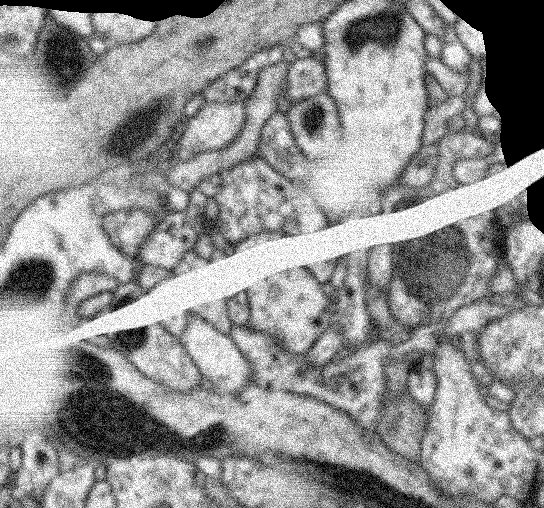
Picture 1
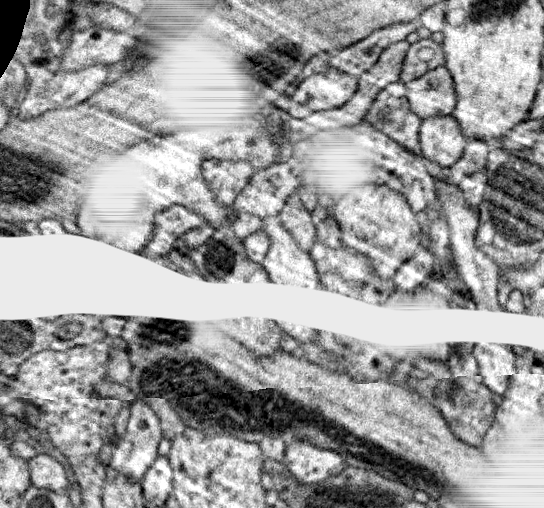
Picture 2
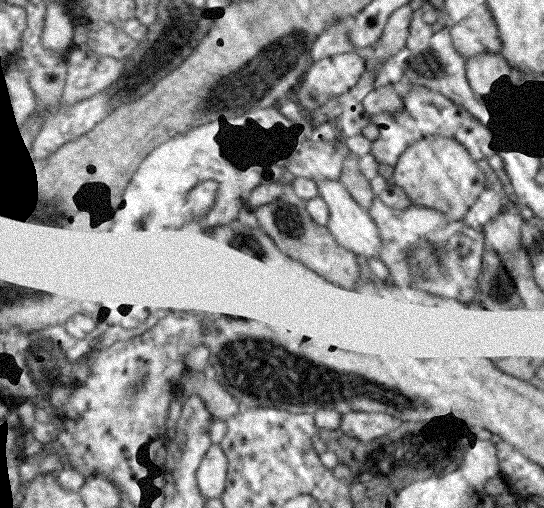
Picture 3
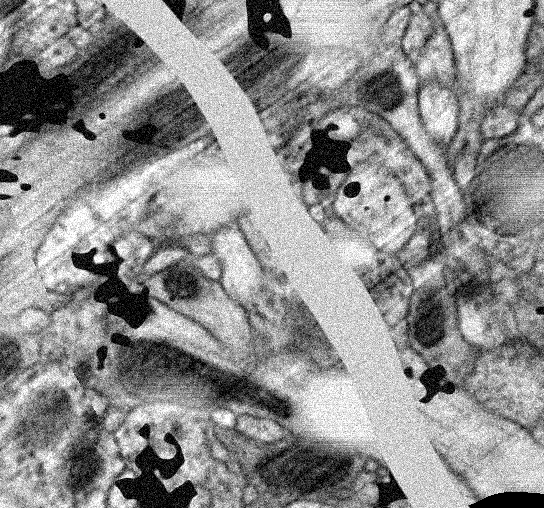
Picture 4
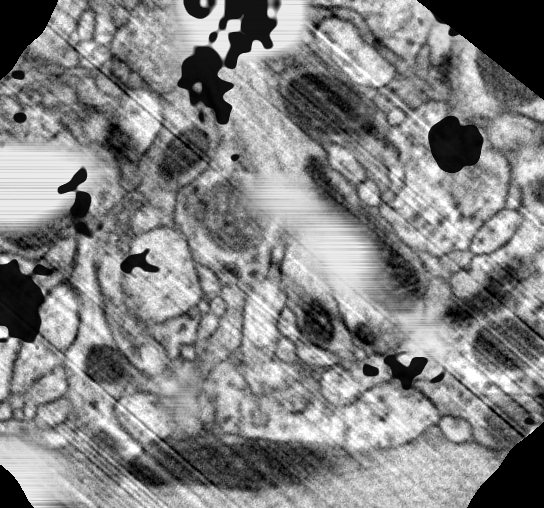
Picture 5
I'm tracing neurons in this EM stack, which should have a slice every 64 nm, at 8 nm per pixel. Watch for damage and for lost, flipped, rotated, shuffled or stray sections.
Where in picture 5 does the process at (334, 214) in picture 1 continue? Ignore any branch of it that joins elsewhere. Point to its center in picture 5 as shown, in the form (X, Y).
(57, 319)

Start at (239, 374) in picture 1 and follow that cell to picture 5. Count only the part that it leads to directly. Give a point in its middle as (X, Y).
(260, 333)

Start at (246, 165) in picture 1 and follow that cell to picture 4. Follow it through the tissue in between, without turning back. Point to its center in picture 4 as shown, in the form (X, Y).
(386, 147)

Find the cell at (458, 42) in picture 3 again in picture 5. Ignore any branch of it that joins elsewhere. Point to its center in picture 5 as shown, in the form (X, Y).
(34, 357)

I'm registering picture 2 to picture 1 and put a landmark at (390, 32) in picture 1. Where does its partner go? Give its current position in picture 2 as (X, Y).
(511, 12)

